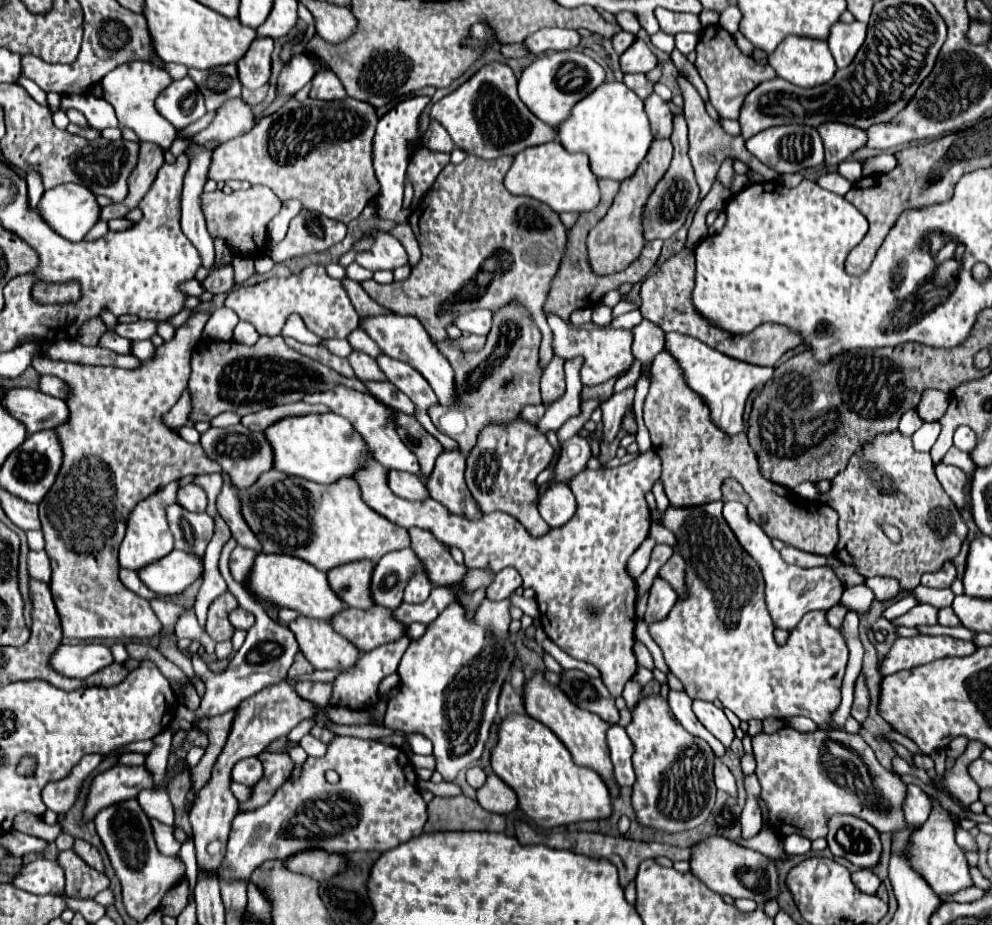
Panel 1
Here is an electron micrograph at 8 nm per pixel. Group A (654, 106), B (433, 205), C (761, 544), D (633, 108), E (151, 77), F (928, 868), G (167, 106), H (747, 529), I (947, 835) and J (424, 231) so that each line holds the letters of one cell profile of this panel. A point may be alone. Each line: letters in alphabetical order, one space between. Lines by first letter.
A
B J
C H
D
E
F I
G

